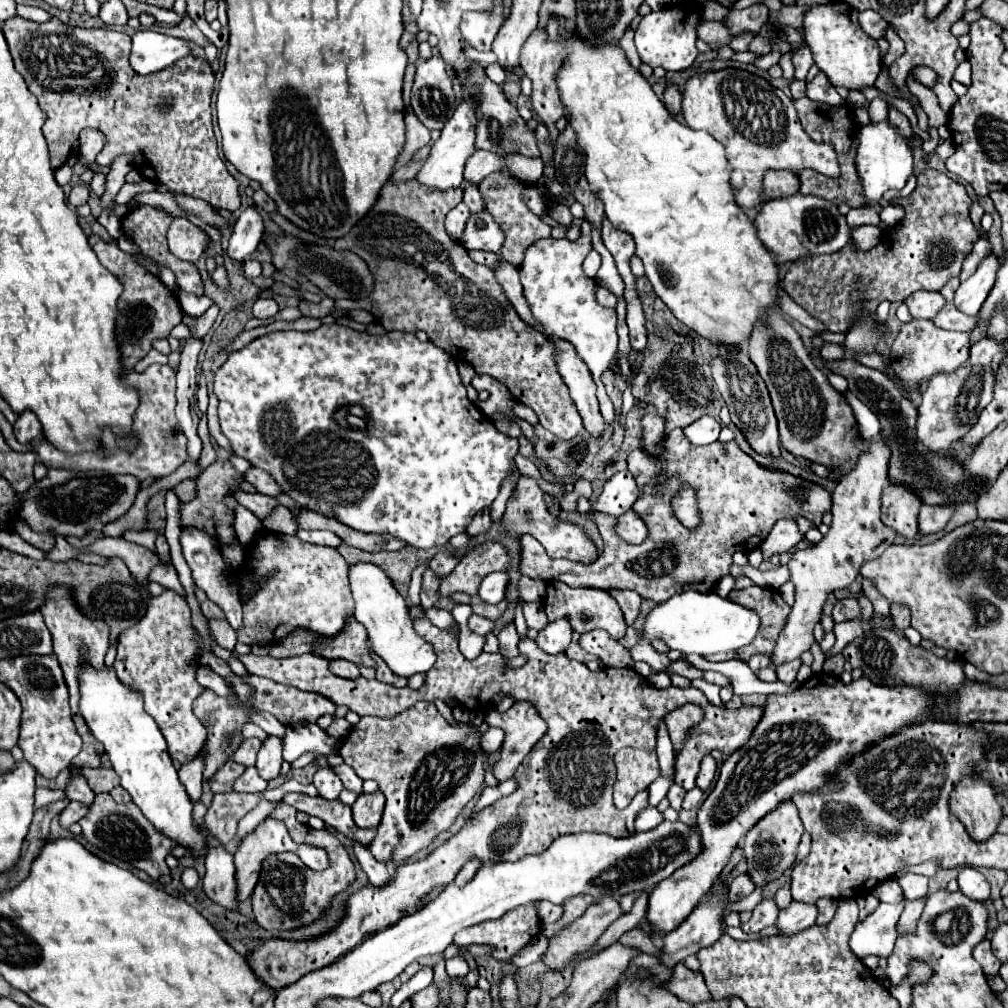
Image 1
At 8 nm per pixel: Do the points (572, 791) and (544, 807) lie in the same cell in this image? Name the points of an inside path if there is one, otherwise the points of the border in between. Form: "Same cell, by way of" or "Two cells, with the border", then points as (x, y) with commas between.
Same cell, by way of (546, 810)

